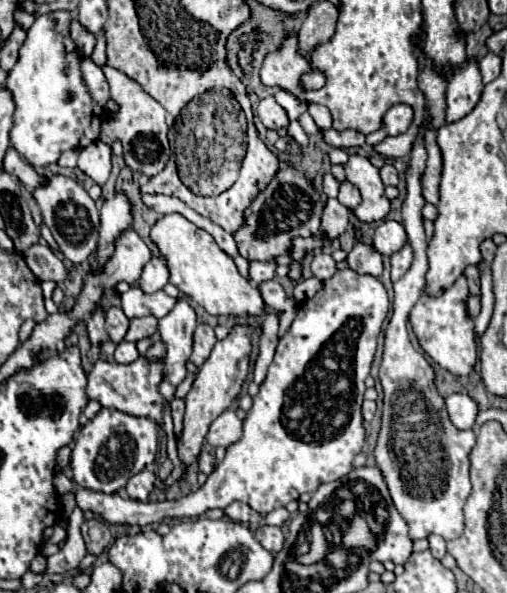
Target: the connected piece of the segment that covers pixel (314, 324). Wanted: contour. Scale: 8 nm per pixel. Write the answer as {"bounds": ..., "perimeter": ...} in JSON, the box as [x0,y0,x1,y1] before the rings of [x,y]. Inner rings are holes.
{"bounds":[73,267,389,527],"perimeter":[[[349,267],[337,271],[331,279],[323,281],[323,289],[313,299],[309,299],[297,309],[297,315],[287,335],[277,345],[275,359],[267,371],[267,377],[259,387],[259,393],[253,397],[253,407],[243,421],[241,439],[227,447],[225,459],[207,477],[205,485],[173,501],[165,499],[149,503],[121,499],[117,493],[107,495],[75,487],[73,491],[77,507],[83,513],[93,511],[105,523],[127,523],[141,527],[153,525],[165,517],[199,517],[209,509],[225,509],[233,501],[247,503],[257,513],[267,515],[277,507],[285,507],[291,499],[299,499],[301,493],[313,493],[321,483],[331,483],[345,477],[353,469],[353,459],[365,443],[361,401],[365,393],[365,379],[369,375],[371,361],[377,349],[377,335],[381,331],[383,319],[387,317],[387,311],[389,299],[383,283],[377,277],[353,273],[353,269]]]}

